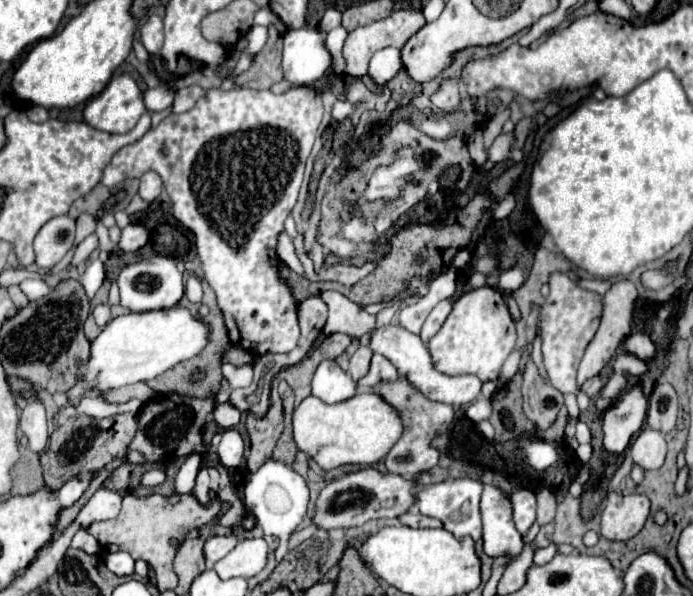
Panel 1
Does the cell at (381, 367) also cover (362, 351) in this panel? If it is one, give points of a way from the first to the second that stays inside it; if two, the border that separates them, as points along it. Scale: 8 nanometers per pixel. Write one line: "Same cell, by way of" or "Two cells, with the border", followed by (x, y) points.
Two cells, with the border (358, 383), (359, 380), (362, 380), (369, 373), (370, 363), (372, 360), (372, 355), (374, 353)

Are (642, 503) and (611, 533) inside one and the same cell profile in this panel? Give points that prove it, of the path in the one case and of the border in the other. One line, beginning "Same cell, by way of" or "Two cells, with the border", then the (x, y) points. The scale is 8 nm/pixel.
Same cell, by way of (629, 520)

